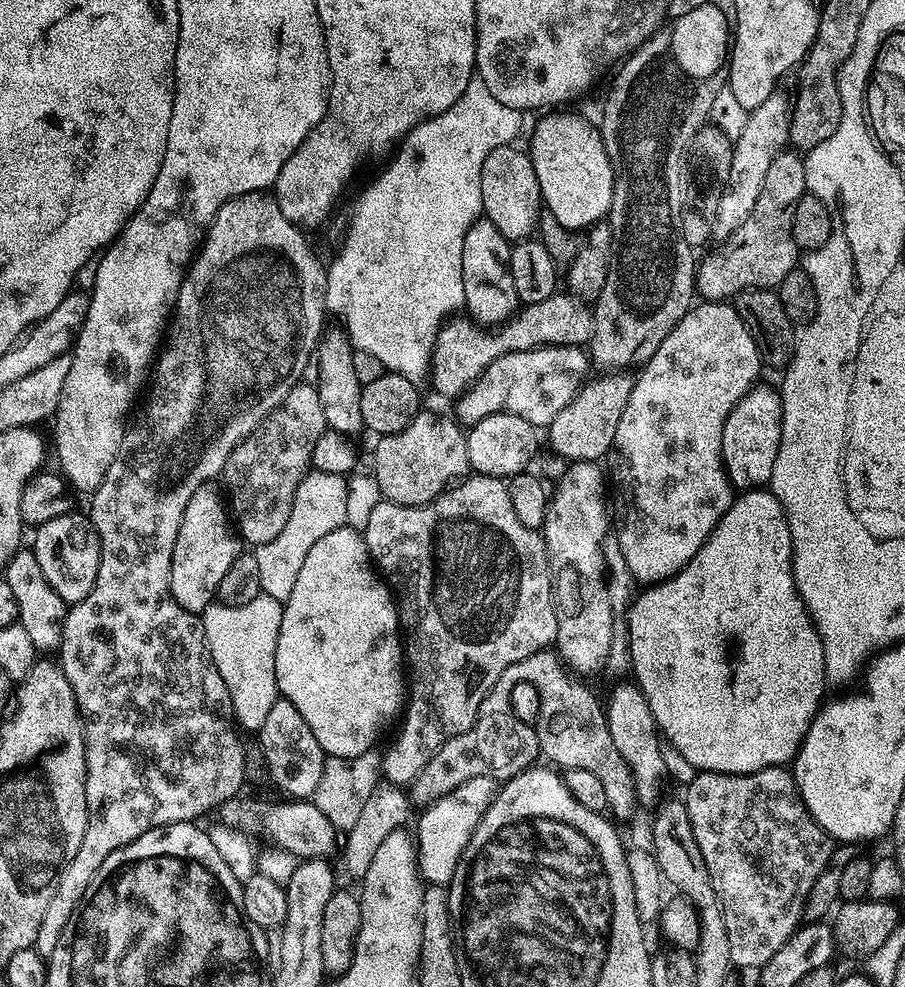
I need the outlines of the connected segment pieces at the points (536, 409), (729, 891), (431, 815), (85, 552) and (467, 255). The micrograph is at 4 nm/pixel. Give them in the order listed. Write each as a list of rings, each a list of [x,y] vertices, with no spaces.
[[[557,344],[546,348],[531,348],[525,352],[511,352],[486,366],[484,373],[455,401],[454,416],[461,425],[471,426],[490,418],[490,414],[509,412],[526,418],[537,426],[552,423],[570,402],[580,394],[589,379],[590,356],[575,344]]]
[[[784,766],[747,774],[697,771],[685,792],[688,793],[683,793],[682,799],[688,807],[690,826],[694,826],[698,850],[706,858],[712,889],[720,899],[733,965],[737,969],[764,969],[805,919],[808,895],[831,862],[834,841],[810,815],[796,788],[796,777]]]
[[[470,778],[470,782],[462,782],[458,790],[438,798],[433,804],[427,805],[420,816],[420,821],[416,824],[414,831],[414,843],[418,849],[418,872],[428,884],[447,885],[452,879],[454,870],[460,861],[462,850],[470,842],[478,822],[486,814],[486,810],[492,805],[492,797],[498,791],[497,781],[490,778]]]
[[[76,515],[50,518],[50,522],[41,524],[35,529],[36,537],[30,543],[30,549],[38,558],[38,566],[42,566],[42,574],[46,582],[54,586],[54,594],[58,594],[58,598],[62,598],[69,606],[82,602],[82,598],[86,598],[86,594],[94,590],[94,578],[98,578],[98,562],[100,561],[100,539],[92,526],[91,519],[87,515]]]
[[[487,218],[475,220],[466,230],[466,242],[462,242],[462,282],[464,283],[464,303],[467,311],[477,321],[488,326],[503,323],[517,311],[520,299],[514,290],[514,278],[510,274],[505,257],[510,241],[501,234],[498,226]]]

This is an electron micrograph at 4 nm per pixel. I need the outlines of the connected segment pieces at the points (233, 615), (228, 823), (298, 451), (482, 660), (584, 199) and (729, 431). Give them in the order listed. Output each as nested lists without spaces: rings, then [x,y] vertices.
[[[261,594],[254,598],[254,602],[246,602],[246,606],[226,606],[219,602],[213,602],[202,614],[203,643],[214,658],[214,666],[218,666],[218,674],[222,674],[222,682],[226,682],[226,686],[230,690],[232,715],[237,725],[245,733],[247,733],[246,731],[252,732],[252,734],[259,733],[260,728],[265,725],[270,708],[278,699],[274,654],[278,650],[278,630],[282,626],[283,613],[284,606],[281,601]]]
[[[246,796],[230,798],[215,809],[214,816],[224,823],[221,825],[225,829],[253,838],[265,836],[272,843],[269,845],[305,860],[329,857],[335,846],[337,849],[338,831],[311,799],[292,798],[287,801],[289,804],[279,804],[276,800],[247,800]]]
[[[301,382],[294,386],[294,390],[290,390],[290,394],[286,394],[284,401],[266,417],[263,424],[236,447],[234,454],[230,454],[222,473],[222,481],[231,519],[245,545],[259,546],[282,534],[282,526],[286,526],[286,518],[290,518],[290,506],[294,506],[294,494],[304,475],[312,468],[314,446],[326,431],[329,431],[329,427],[326,414],[322,414],[322,402],[318,398],[315,383]]]
[[[475,474],[469,475],[467,478],[453,483],[451,487],[440,493],[430,502],[419,504],[418,506],[406,506],[405,504],[393,504],[391,502],[381,502],[374,506],[370,511],[370,520],[366,523],[362,531],[364,541],[368,547],[369,557],[378,569],[381,577],[386,581],[389,588],[392,590],[392,595],[396,602],[396,610],[400,617],[400,630],[402,633],[402,656],[406,661],[407,671],[410,673],[410,687],[406,692],[406,711],[403,713],[402,721],[404,725],[400,728],[400,733],[396,736],[396,741],[389,746],[388,749],[383,749],[382,759],[380,761],[379,771],[382,773],[389,785],[392,786],[408,786],[412,781],[418,778],[418,774],[422,774],[422,770],[432,758],[434,754],[438,754],[438,750],[442,750],[442,746],[446,746],[446,742],[450,742],[450,738],[458,738],[458,734],[466,734],[466,730],[470,730],[470,726],[474,726],[476,715],[478,714],[478,706],[485,704],[484,699],[486,694],[490,694],[490,690],[498,682],[498,678],[502,678],[502,670],[506,670],[510,666],[514,666],[514,662],[522,662],[522,658],[530,658],[530,654],[547,649],[549,645],[556,639],[556,631],[558,630],[558,618],[556,617],[556,598],[554,595],[554,585],[552,583],[552,566],[548,562],[548,548],[544,545],[544,537],[539,531],[530,526],[522,526],[522,521],[519,520],[518,514],[514,514],[514,506],[510,503],[510,494],[508,493],[508,485],[501,477],[498,476],[477,476]]]
[[[556,116],[553,120],[546,121],[536,142],[530,147],[530,155],[543,207],[554,214],[554,218],[558,218],[562,226],[573,230],[587,230],[593,224],[601,223],[611,213],[612,195],[616,190],[616,169],[606,152],[599,127],[593,121],[591,124],[580,116]]]
[[[757,386],[741,398],[738,406],[730,410],[726,426],[722,430],[722,458],[724,472],[736,490],[760,490],[771,481],[774,474],[774,458],[778,458],[778,446],[782,442],[782,402],[775,387]]]

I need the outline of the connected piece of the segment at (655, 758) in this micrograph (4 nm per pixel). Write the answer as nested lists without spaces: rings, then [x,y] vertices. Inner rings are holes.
[[[628,680],[613,688],[609,700],[606,700],[605,712],[610,738],[613,739],[614,746],[618,747],[618,752],[631,766],[637,799],[642,802],[654,797],[657,799],[661,795],[660,777],[664,778],[667,775],[667,768],[662,738],[645,696],[633,681]]]

